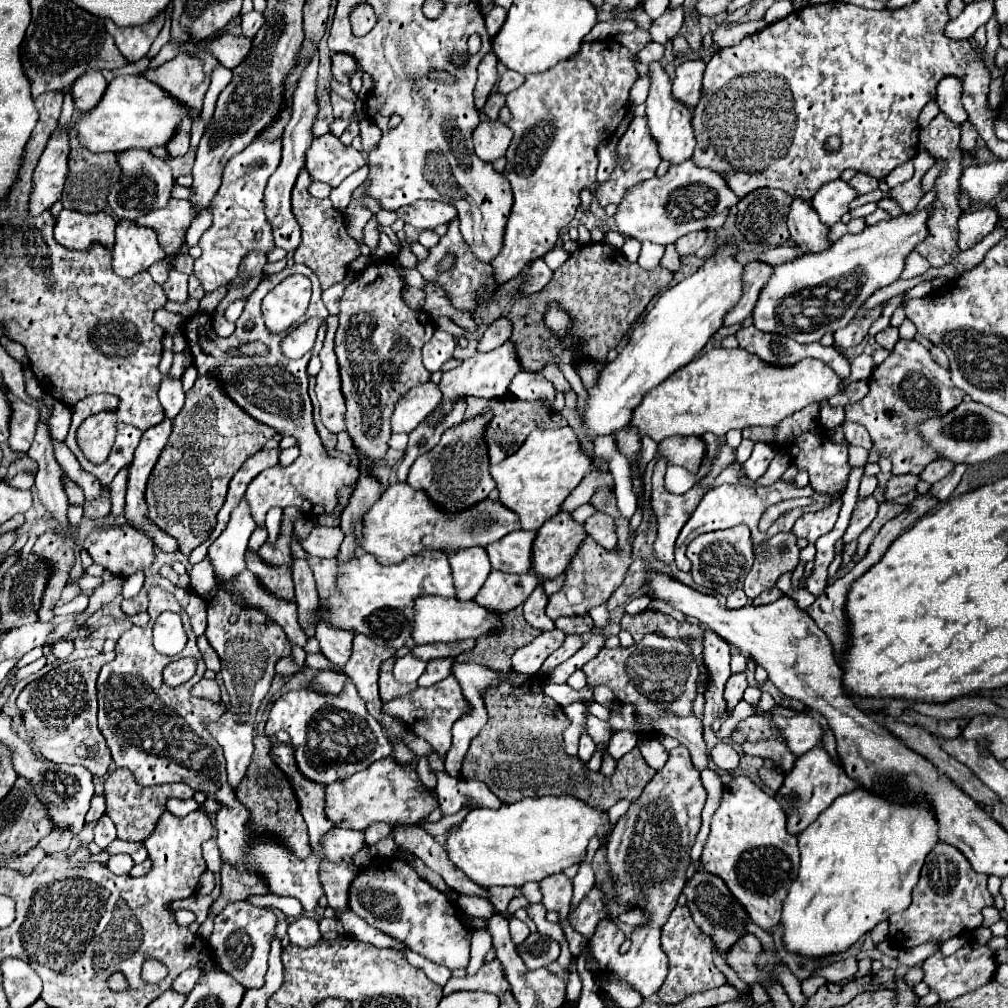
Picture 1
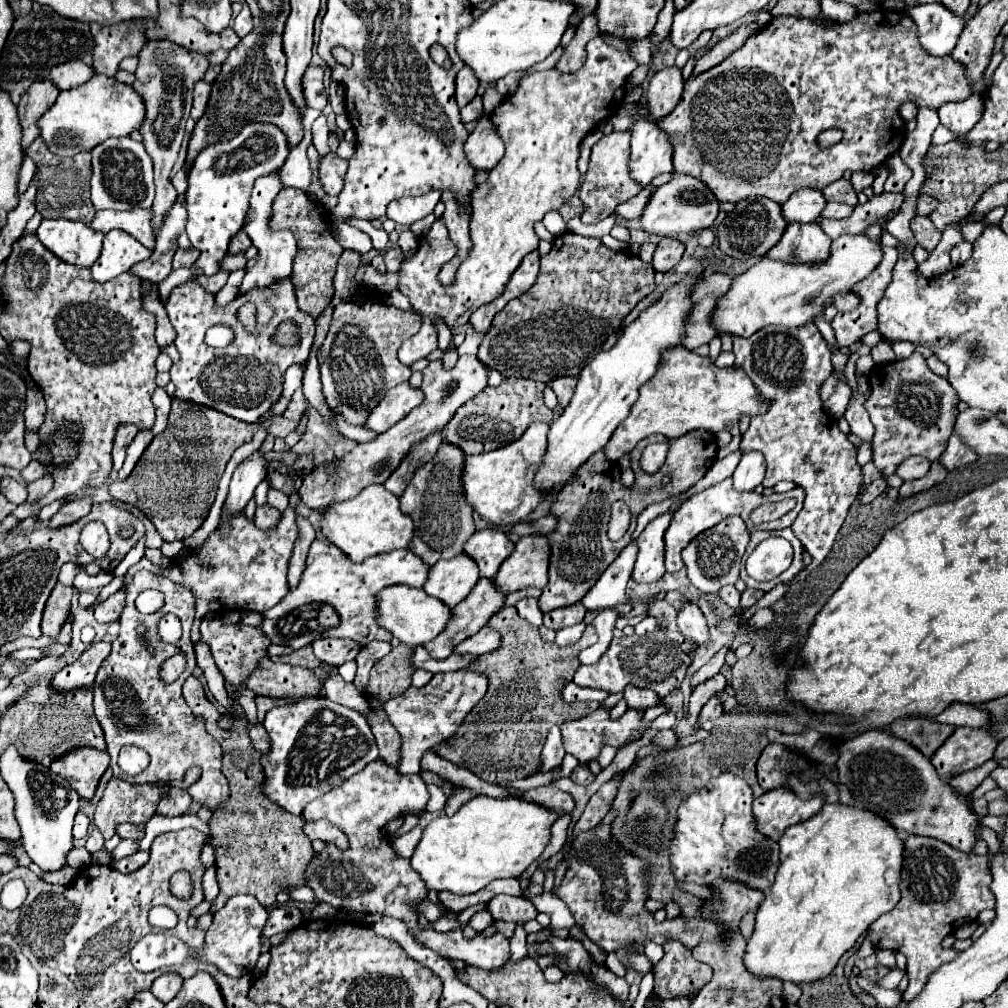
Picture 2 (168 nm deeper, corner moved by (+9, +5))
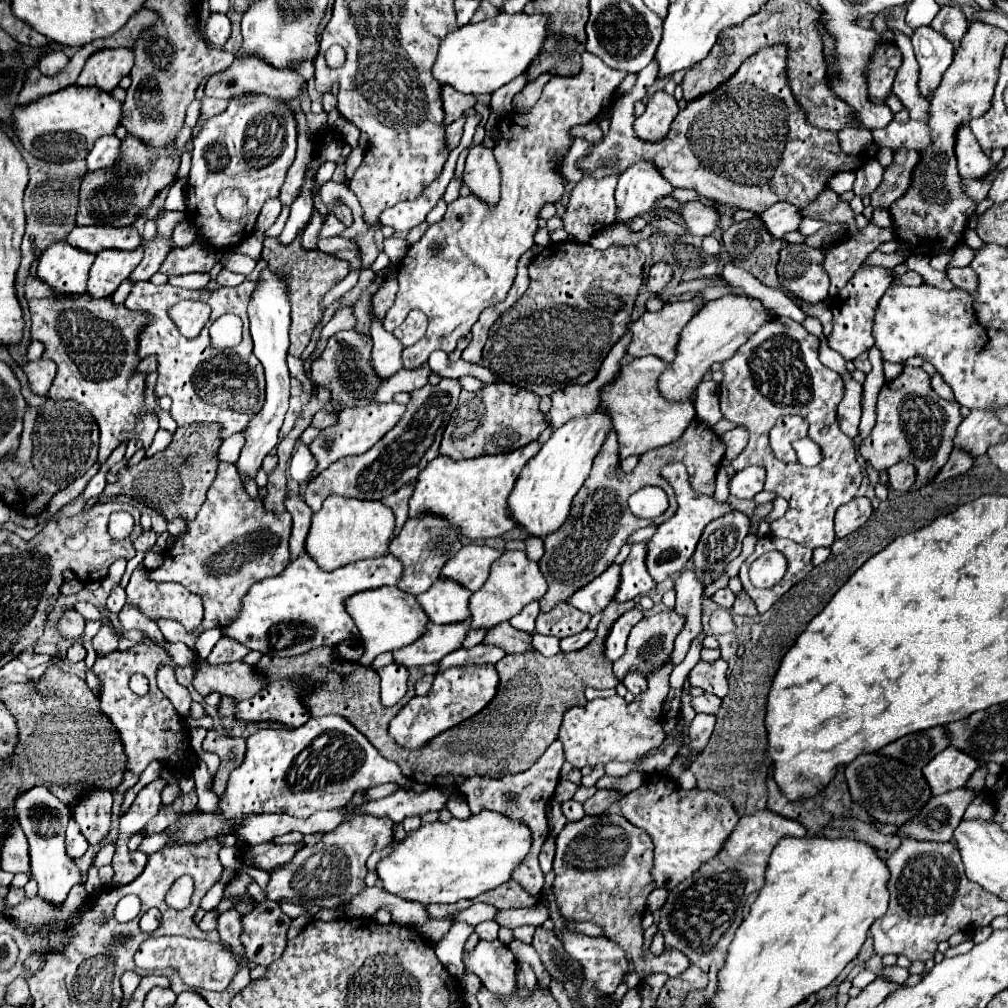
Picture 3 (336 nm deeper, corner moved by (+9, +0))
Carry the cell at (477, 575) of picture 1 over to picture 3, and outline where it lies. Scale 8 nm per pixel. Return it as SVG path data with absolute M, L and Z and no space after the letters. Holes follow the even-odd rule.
M436 581L416 599L426 617L436 625L462 623L468 619L468 589L452 585L452 581Z

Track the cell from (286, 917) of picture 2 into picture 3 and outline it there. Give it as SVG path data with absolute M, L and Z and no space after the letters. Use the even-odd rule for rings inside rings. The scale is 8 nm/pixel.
M260 901L254 909L242 915L240 941L246 949L246 957L254 965L270 965L286 949L286 931L290 917L282 913L276 901Z

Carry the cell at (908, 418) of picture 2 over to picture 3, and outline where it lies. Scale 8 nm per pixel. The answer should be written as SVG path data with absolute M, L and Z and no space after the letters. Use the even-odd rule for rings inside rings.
M906 365L894 381L888 381L886 387L880 389L876 403L876 425L858 451L878 471L888 469L898 461L912 463L916 467L916 481L910 491L918 491L926 487L948 461L960 423L960 405L956 401L936 397L930 387L930 377L918 367Z

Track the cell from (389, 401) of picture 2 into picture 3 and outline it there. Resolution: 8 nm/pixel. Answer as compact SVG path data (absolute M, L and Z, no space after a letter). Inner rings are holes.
M390 401L384 405L368 405L368 407L354 407L354 409L344 409L340 413L340 419L336 425L326 427L318 433L318 437L308 445L310 453L316 459L316 469L314 473L308 477L308 481L316 479L318 473L322 473L324 469L328 469L328 465L332 465L334 461L342 459L342 457L352 457L352 455L362 455L364 451L368 451L374 443L378 443L384 433L388 433L392 429L392 425L396 425L396 421L402 417L404 413L404 405Z

